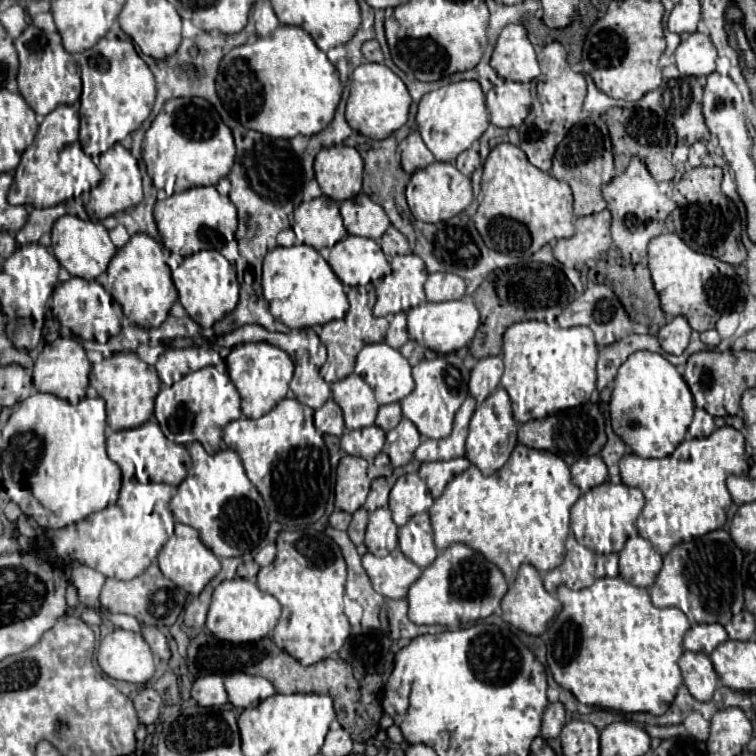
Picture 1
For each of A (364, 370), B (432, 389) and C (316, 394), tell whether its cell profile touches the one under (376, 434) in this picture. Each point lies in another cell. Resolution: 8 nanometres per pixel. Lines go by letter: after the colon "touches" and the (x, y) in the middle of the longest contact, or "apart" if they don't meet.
A: apart
B: apart
C: apart

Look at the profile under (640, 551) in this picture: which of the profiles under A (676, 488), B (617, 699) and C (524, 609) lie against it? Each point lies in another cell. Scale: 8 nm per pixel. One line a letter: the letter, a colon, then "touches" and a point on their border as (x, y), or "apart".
A: touches (651, 543)
B: touches (631, 582)
C: apart

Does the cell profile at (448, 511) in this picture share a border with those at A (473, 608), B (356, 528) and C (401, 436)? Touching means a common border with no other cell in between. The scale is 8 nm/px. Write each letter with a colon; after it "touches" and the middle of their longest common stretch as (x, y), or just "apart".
A: touches (482, 556)
B: apart
C: apart

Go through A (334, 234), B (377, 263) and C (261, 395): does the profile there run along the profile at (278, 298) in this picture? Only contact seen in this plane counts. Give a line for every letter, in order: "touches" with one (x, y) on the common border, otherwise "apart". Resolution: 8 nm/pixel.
A: touches (310, 246)
B: touches (334, 271)
C: apart

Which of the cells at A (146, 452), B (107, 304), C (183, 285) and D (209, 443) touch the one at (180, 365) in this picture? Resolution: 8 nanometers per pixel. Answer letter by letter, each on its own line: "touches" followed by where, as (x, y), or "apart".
A: apart
B: apart
C: apart
D: touches (191, 372)

